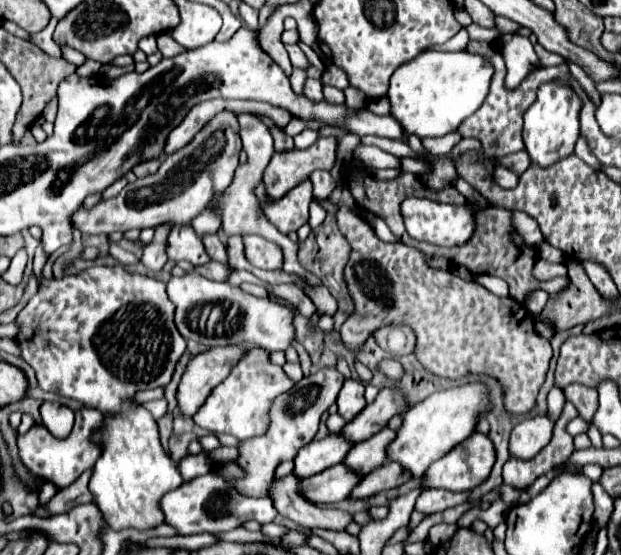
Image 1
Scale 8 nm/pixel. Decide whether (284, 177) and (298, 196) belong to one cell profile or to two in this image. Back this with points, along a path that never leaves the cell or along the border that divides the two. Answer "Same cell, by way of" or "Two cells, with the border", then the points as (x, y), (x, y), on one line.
Two cells, with the border (263, 182), (266, 185), (269, 199), (273, 200), (281, 198), (286, 192), (292, 190), (294, 186), (309, 179)

